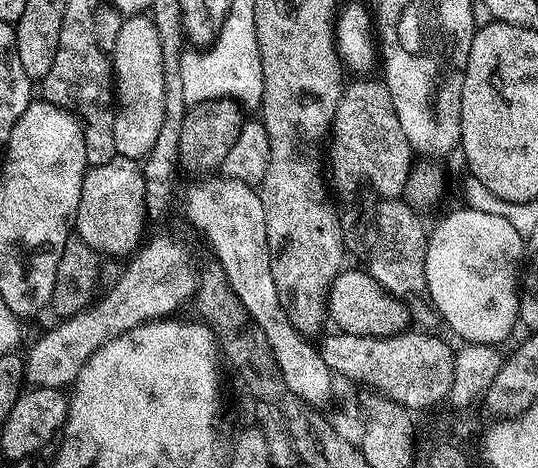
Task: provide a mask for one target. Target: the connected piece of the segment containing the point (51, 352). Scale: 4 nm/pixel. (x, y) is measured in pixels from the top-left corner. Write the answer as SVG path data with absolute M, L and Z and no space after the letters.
M155 236L149 240L130 257L131 265L126 265L122 278L110 285L107 293L104 291L90 308L60 319L56 328L49 329L25 352L23 375L28 385L60 390L74 385L81 366L101 346L150 320L162 320L178 313L175 311L198 293L201 280L198 275L195 277L186 246L171 236Z

